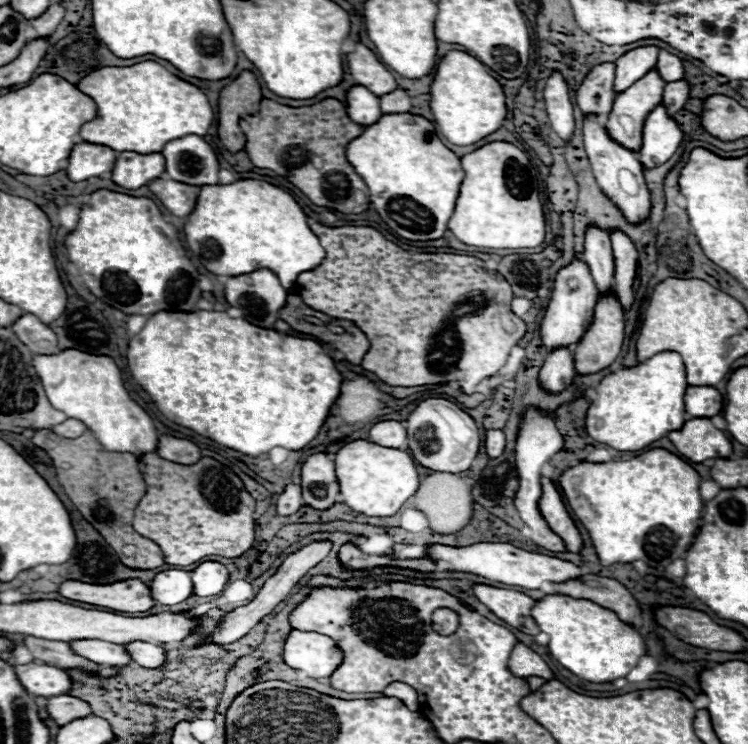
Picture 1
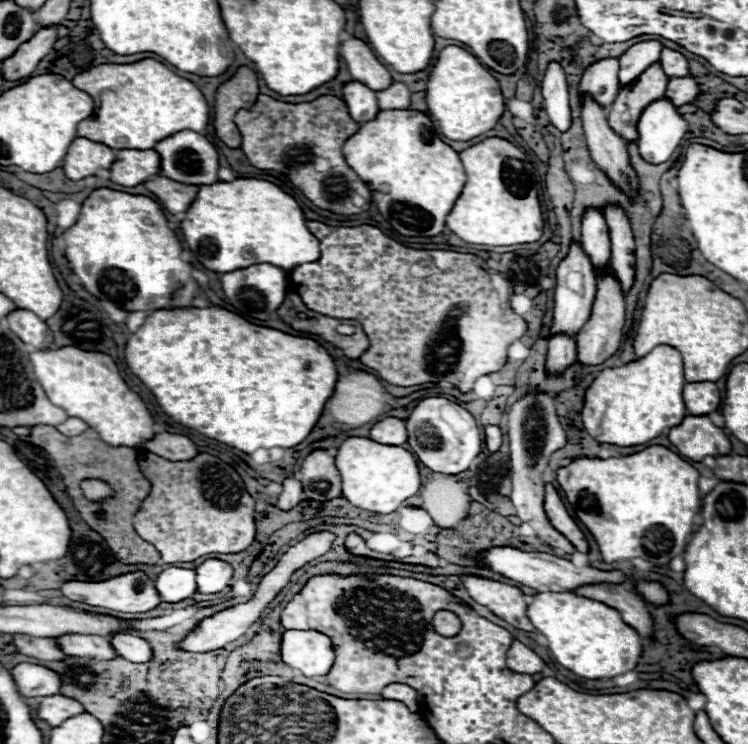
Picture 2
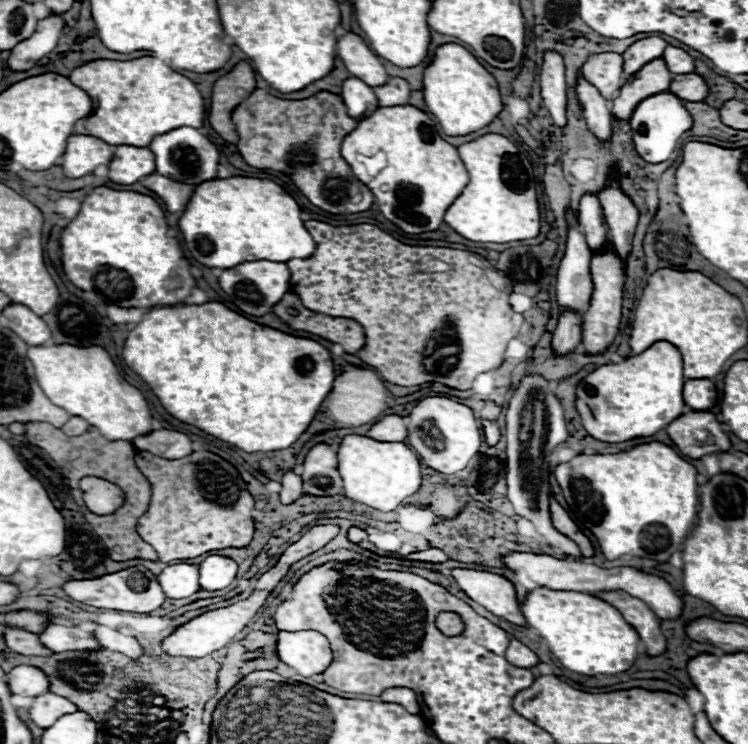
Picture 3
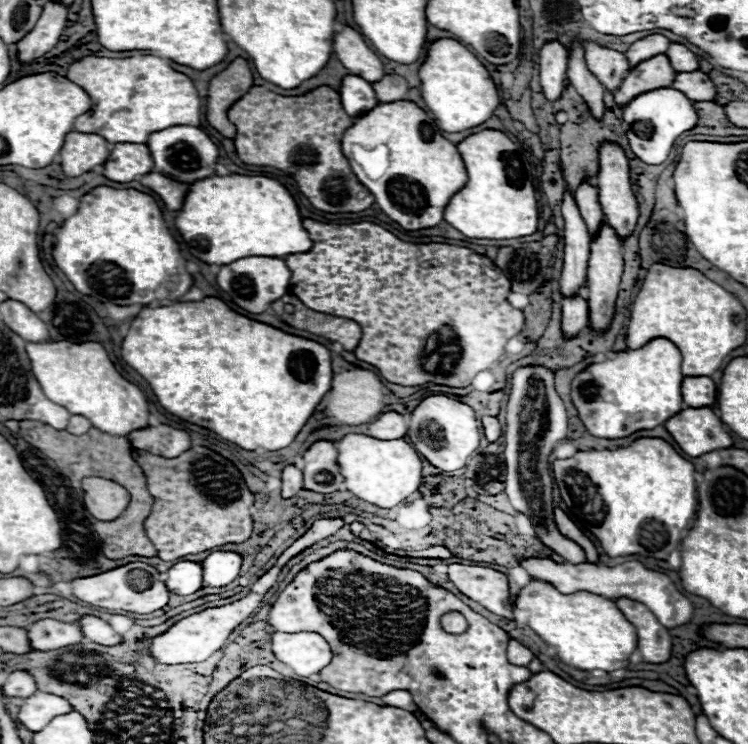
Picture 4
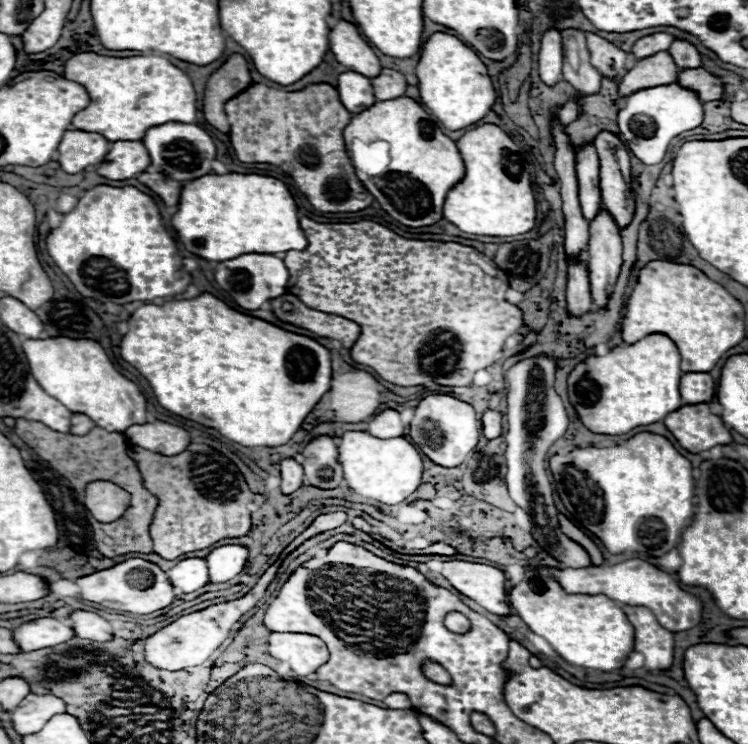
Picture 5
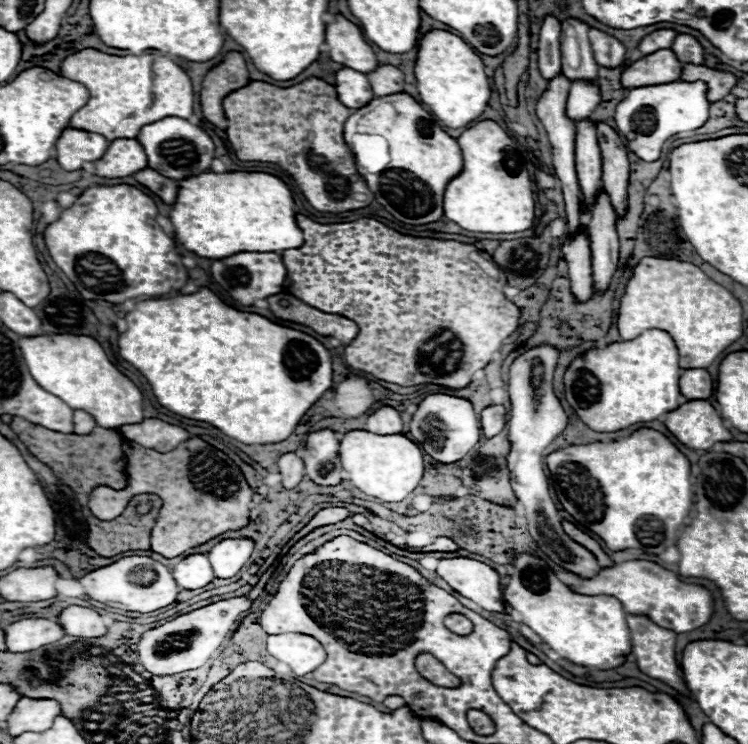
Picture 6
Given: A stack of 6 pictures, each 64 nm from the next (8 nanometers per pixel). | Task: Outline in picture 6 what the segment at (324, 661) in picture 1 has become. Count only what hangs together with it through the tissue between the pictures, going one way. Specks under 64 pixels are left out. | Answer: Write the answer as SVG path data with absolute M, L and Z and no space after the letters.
M298 632L274 634L268 636L266 646L270 654L286 662L296 676L304 676L316 670L326 660L326 650L322 648L322 644L308 634Z

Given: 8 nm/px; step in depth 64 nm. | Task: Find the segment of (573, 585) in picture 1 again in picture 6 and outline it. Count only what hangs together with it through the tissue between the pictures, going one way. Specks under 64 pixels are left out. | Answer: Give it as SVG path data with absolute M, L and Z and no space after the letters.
M628 614L628 626L632 632L632 652L636 654L638 668L672 686L676 692L690 696L690 690L682 682L682 672L676 664L676 636L670 630L654 626L648 618Z

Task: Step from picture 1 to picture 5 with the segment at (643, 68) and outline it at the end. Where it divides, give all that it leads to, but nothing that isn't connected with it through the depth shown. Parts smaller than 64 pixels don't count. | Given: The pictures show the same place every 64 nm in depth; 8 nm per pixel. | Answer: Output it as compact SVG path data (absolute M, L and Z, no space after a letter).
M658 32L658 34L650 34L650 36L644 36L640 38L632 52L638 56L638 58L646 58L646 56L652 56L660 50L668 50L670 44L674 42L674 36L672 34L666 34L666 32Z

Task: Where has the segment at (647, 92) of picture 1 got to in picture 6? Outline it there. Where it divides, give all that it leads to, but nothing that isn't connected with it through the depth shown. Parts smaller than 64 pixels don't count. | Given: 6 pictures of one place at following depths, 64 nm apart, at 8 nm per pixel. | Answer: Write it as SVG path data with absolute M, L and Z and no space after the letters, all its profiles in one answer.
M670 48L658 50L654 54L642 56L634 64L630 64L622 72L622 86L624 88L638 88L638 86L654 86L680 80L682 62Z

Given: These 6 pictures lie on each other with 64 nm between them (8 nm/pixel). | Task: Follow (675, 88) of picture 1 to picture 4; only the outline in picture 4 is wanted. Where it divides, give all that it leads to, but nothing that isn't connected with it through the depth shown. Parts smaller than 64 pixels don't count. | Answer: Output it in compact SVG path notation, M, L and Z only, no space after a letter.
M700 70L694 72L678 72L672 88L684 92L692 100L714 100L716 98L716 86L714 82Z

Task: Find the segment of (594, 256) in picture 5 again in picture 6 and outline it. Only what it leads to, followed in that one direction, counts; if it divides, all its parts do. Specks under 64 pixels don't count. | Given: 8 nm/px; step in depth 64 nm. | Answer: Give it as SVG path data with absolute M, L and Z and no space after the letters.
M600 188L590 212L590 222L588 222L592 274L594 274L594 286L598 290L610 284L610 278L618 266L618 236L616 236L614 222L616 222L614 206L608 194Z

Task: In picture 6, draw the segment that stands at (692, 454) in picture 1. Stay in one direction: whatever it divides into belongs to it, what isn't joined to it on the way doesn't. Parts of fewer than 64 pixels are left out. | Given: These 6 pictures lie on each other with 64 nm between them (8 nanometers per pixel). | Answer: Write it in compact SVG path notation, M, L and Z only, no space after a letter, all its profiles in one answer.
M684 402L676 410L666 414L666 428L688 448L708 450L716 442L732 440L720 414L710 402Z

